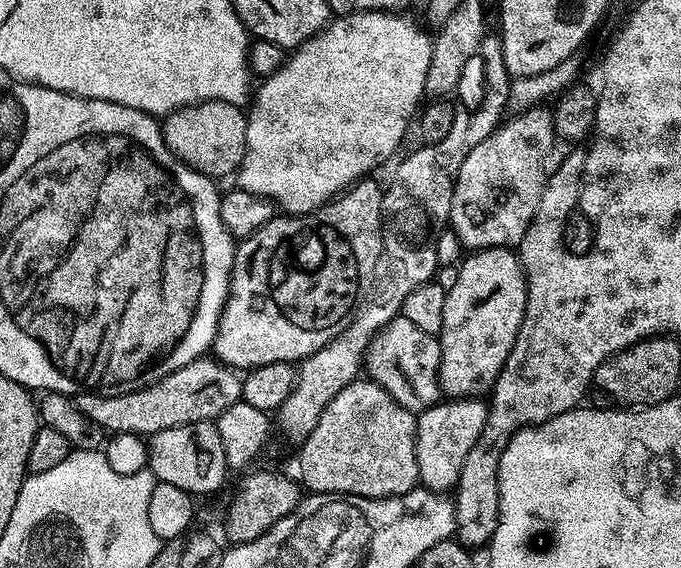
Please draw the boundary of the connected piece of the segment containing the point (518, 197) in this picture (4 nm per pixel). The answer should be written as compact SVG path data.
M541 106L505 119L466 154L466 162L458 170L450 217L451 231L465 249L512 248L520 244L542 199L544 159L556 139L551 111Z

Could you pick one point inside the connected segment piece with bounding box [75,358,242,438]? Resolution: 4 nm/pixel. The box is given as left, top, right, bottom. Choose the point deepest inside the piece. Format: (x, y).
(202, 390)

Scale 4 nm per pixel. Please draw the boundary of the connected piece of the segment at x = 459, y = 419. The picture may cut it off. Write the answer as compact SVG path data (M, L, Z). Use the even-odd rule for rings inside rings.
M444 398L416 416L416 457L423 487L437 494L448 494L455 489L466 454L470 454L470 446L478 442L482 426L486 426L487 413L488 405L483 399Z

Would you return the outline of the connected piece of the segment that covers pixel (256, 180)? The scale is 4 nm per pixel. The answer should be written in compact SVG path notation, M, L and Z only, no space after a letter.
M379 10L349 12L337 15L331 22L325 24L320 31L315 32L307 42L295 49L273 76L263 77L261 84L264 85L257 92L255 89L254 95L250 100L250 107L246 112L248 118L246 150L238 169L238 177L240 176L238 184L241 189L255 196L263 197L269 202L274 202L275 207L283 210L285 213L297 218L303 218L309 212L319 210L328 201L335 200L341 192L351 188L353 184L372 174L372 171L383 160L391 158L392 151L403 142L404 135L408 132L408 123L411 120L413 123L414 117L421 107L420 100L423 101L425 99L426 70L430 70L430 54L432 53L433 37L431 35L427 36L418 25L411 24L404 16L407 15Z

